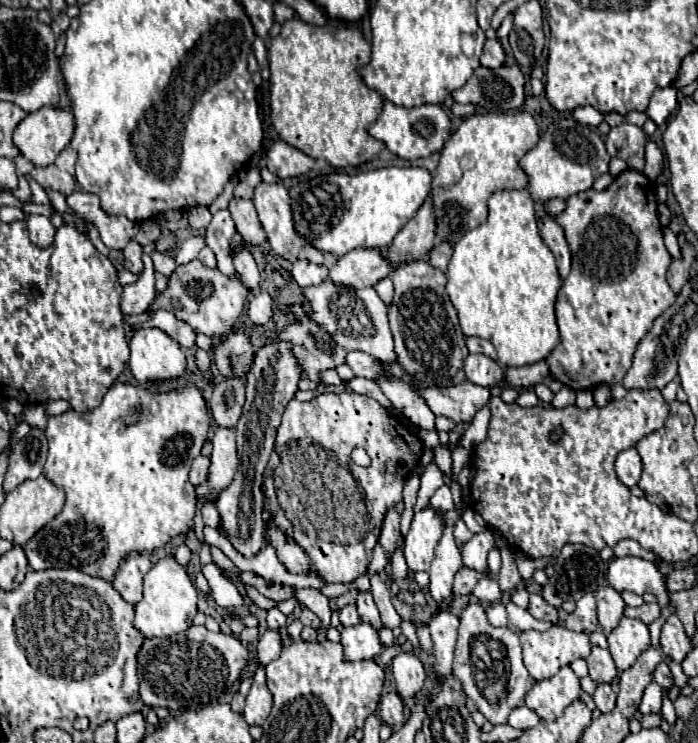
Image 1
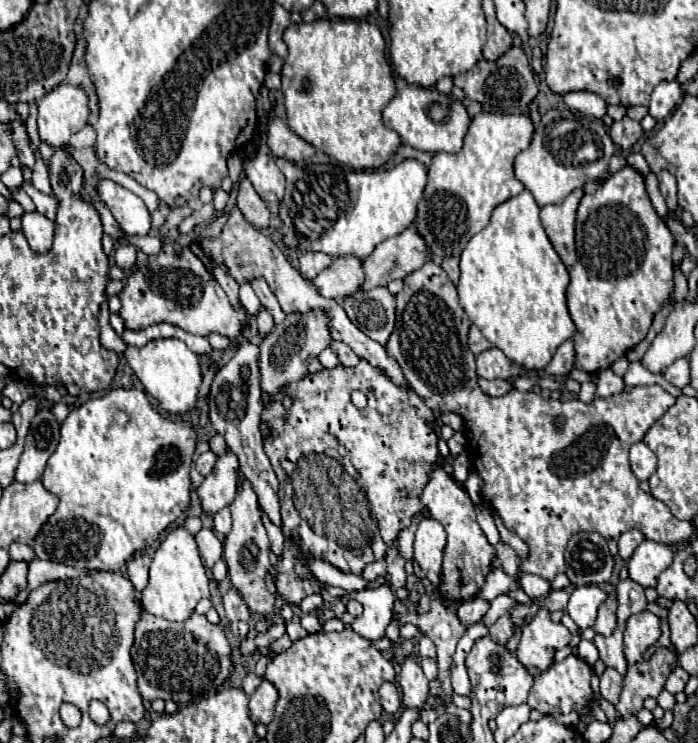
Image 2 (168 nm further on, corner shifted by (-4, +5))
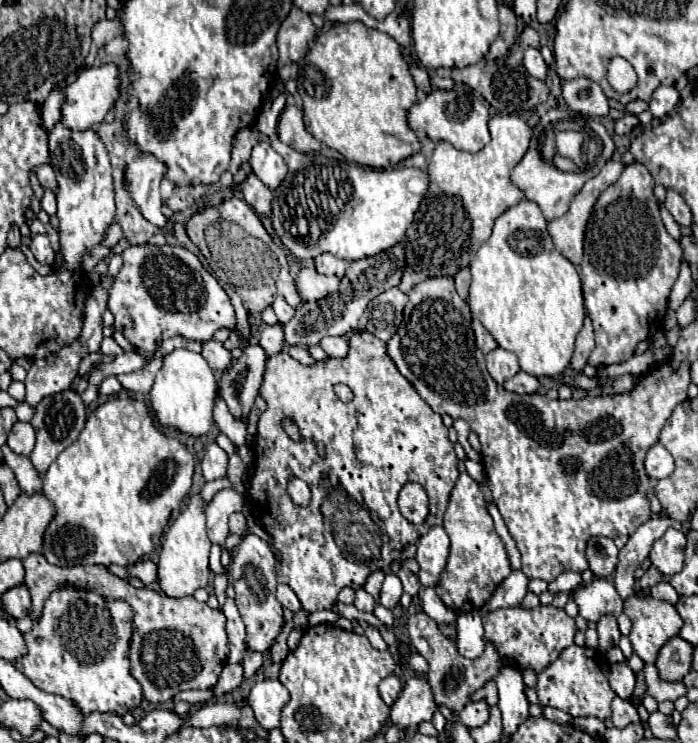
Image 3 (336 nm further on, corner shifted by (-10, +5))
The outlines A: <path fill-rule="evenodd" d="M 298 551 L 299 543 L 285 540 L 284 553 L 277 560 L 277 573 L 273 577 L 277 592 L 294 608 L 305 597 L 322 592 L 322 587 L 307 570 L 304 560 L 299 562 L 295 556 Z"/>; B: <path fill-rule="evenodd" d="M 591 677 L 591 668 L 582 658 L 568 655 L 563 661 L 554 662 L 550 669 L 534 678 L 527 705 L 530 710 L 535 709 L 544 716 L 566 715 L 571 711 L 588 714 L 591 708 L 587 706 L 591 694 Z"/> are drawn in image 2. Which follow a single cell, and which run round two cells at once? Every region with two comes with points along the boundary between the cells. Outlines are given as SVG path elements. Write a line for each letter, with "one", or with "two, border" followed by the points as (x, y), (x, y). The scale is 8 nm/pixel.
A: one
B: one

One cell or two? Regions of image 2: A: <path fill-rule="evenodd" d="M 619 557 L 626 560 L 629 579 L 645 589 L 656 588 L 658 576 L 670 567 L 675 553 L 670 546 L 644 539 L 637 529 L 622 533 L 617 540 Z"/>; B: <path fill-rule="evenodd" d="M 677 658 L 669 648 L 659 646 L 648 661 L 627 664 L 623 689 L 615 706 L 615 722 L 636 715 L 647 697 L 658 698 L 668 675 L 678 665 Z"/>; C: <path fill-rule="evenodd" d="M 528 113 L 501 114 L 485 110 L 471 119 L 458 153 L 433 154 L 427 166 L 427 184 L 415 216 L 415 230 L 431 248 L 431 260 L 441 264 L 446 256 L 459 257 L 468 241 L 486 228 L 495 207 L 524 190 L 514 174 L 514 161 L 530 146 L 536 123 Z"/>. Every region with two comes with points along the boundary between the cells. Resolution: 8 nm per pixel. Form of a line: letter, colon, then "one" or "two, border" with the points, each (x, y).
A: two, border (644, 539), (632, 551), (627, 560)
B: one
C: one

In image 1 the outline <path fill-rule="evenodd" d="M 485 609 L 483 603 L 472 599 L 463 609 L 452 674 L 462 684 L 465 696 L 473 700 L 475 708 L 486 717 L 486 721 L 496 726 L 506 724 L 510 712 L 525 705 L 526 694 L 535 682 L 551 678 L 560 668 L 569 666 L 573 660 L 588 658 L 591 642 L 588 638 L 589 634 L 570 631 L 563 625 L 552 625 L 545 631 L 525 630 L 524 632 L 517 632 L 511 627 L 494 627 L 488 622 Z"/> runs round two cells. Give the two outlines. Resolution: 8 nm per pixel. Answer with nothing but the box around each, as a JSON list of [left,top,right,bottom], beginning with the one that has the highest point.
[[452,599,537,726],[518,625,591,681]]

